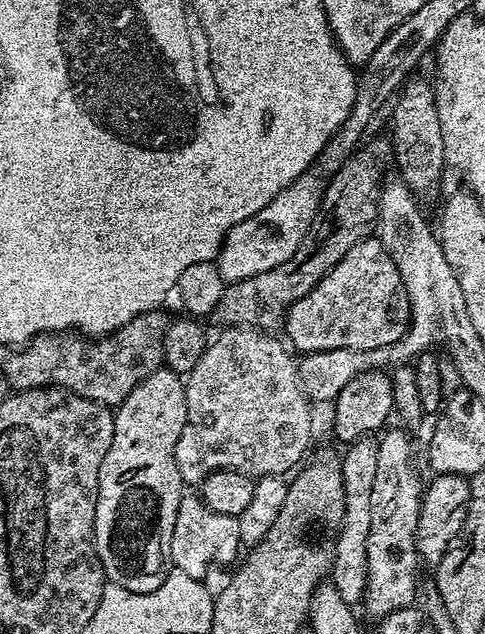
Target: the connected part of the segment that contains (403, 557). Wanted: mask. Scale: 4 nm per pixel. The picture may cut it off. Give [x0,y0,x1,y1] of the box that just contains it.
[363,430,423,616]

